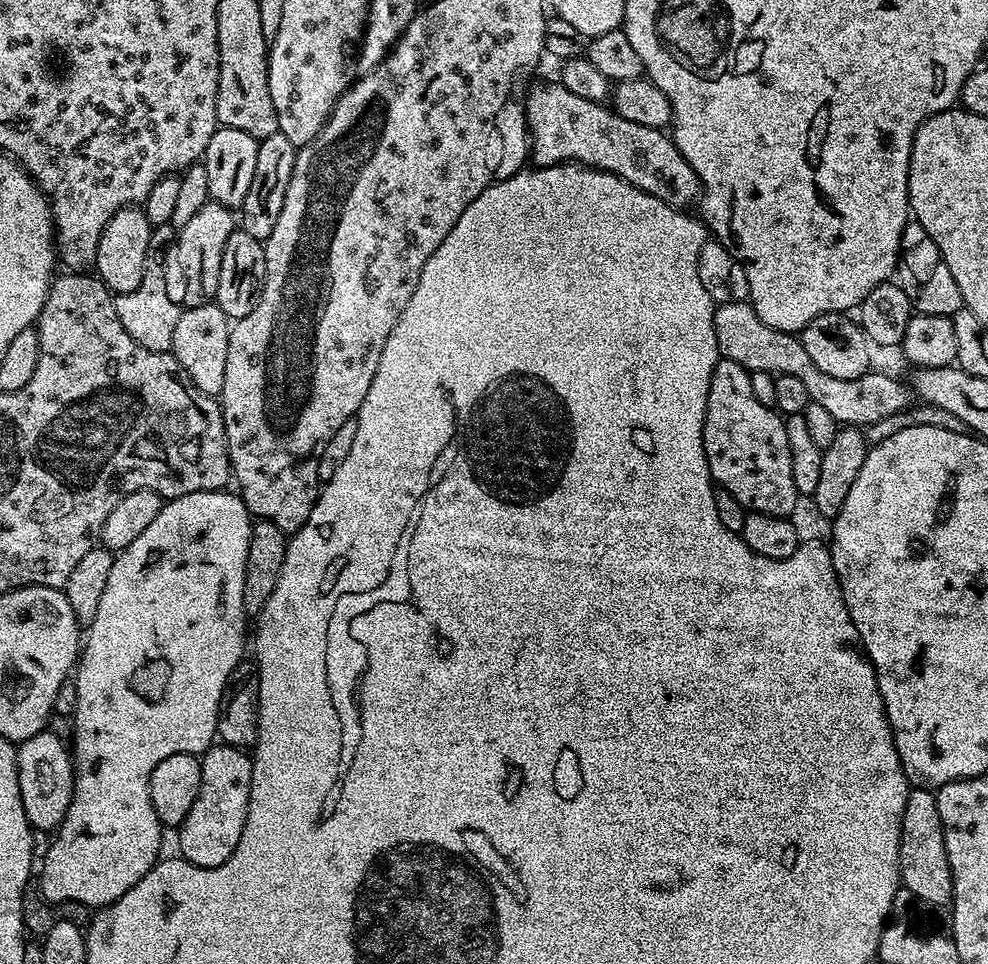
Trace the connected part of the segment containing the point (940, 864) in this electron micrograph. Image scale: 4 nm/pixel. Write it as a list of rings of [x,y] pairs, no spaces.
[[[916,786],[906,798],[900,835],[900,878],[903,891],[922,898],[929,906],[947,905],[952,899],[952,871],[946,858],[942,818],[938,814],[936,792]]]

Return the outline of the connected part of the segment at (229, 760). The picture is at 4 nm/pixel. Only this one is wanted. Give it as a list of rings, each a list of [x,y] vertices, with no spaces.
[[[216,742],[200,756],[200,769],[200,793],[178,829],[179,855],[196,868],[213,868],[228,861],[230,854],[234,854],[234,846],[238,846],[238,838],[242,838],[242,826],[246,826],[250,802],[252,757],[247,751]]]

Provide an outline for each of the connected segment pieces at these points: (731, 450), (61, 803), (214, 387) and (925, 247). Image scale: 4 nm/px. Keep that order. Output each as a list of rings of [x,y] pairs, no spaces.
[[[720,359],[716,362],[714,372],[711,374],[710,390],[707,391],[707,402],[712,404],[712,396],[720,396],[720,422],[704,422],[704,449],[706,450],[706,462],[708,463],[708,469],[712,475],[713,481],[717,485],[722,484],[723,488],[742,506],[766,514],[768,516],[774,516],[773,518],[786,518],[796,506],[796,500],[798,500],[798,493],[795,488],[793,478],[793,459],[794,452],[792,452],[792,441],[787,435],[785,419],[773,408],[764,406],[759,398],[756,396],[754,390],[753,375],[748,369],[739,366],[733,360]]]
[[[52,730],[39,732],[33,738],[21,741],[17,745],[16,761],[19,794],[29,824],[38,832],[59,829],[72,801],[75,780],[74,760],[67,743],[63,743]]]
[[[214,302],[197,308],[184,308],[181,311],[178,326],[174,326],[171,353],[179,362],[181,373],[187,377],[196,392],[213,398],[219,397],[226,378],[226,346],[229,327],[228,315]]]
[[[910,222],[902,230],[898,283],[908,301],[912,303],[913,313],[953,317],[964,308],[962,290],[958,290],[958,282],[954,282],[950,266],[946,266],[938,246],[934,246],[934,238],[930,238],[923,226],[915,222]]]

